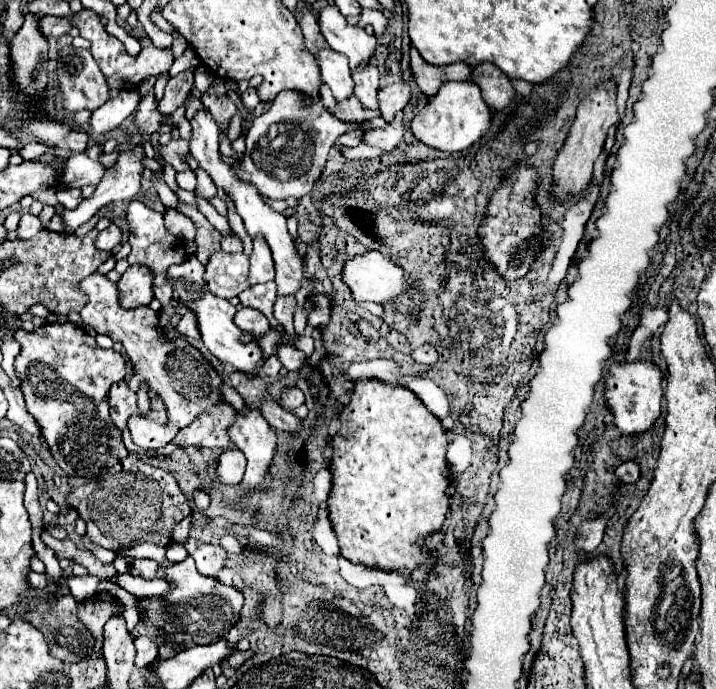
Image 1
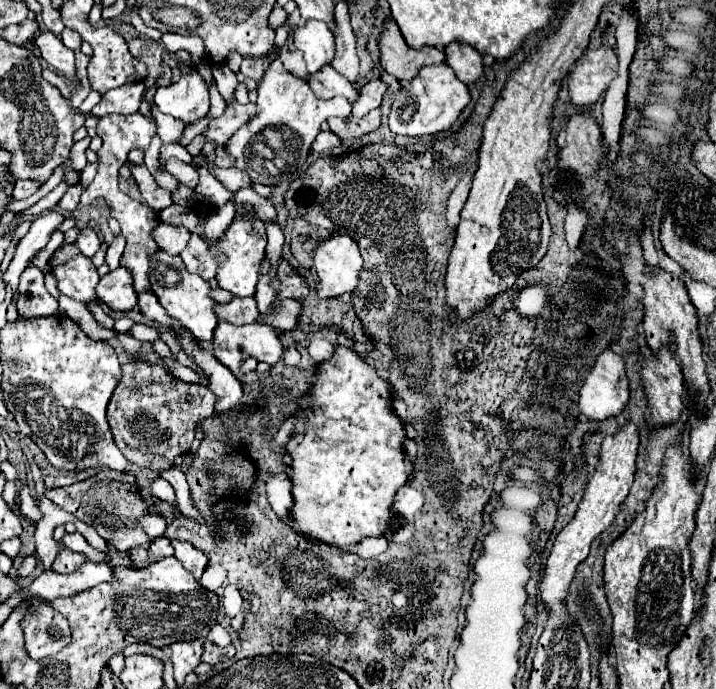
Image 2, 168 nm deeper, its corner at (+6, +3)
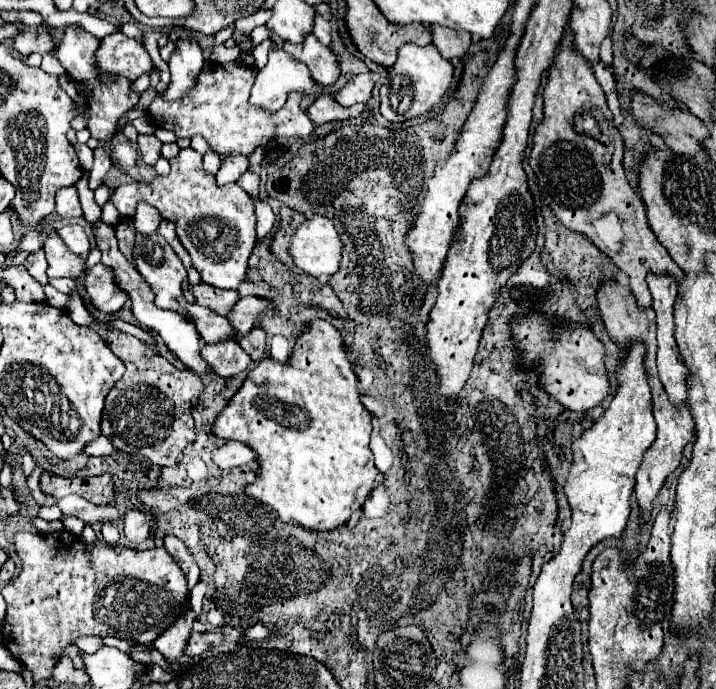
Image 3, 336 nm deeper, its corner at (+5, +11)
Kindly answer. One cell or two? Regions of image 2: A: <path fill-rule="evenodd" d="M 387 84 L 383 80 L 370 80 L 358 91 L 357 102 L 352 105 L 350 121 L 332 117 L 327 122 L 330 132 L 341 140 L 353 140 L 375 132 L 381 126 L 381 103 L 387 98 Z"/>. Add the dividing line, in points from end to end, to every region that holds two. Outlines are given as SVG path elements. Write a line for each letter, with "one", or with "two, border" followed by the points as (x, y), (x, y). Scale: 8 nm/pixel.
A: two, border (379, 107), (375, 107), (362, 117), (352, 117)

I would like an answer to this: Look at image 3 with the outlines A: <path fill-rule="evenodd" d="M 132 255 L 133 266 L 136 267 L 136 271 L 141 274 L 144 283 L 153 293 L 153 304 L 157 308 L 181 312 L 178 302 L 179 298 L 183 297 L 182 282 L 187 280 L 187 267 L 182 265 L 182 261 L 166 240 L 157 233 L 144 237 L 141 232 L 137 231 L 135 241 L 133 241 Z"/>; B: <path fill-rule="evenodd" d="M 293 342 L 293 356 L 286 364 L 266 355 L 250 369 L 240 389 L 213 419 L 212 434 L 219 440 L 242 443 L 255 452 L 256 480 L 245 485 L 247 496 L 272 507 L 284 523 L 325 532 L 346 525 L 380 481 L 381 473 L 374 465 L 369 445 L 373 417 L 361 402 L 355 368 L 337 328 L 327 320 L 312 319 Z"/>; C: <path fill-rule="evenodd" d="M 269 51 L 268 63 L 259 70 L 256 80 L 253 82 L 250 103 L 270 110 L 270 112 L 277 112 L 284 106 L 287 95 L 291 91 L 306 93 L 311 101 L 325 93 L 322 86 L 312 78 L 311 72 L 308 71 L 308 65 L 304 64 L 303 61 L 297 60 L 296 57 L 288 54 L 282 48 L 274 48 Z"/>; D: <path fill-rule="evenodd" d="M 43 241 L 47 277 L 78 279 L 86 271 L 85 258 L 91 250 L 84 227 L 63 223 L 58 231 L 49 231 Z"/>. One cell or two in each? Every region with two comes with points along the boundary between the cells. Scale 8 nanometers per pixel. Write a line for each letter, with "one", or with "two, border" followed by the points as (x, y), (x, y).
A: one
B: one
C: one
D: two, border (57, 231), (56, 233), (63, 244), (69, 250), (84, 258)

